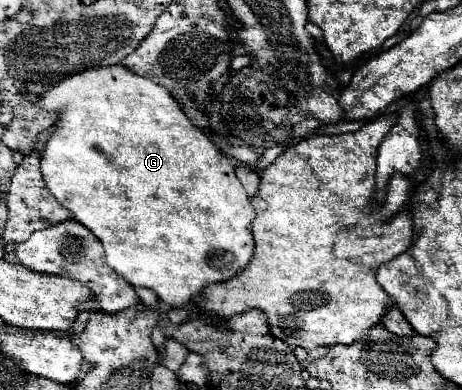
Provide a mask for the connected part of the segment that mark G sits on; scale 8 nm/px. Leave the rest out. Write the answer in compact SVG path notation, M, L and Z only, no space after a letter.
M114 64L114 66L98 66L98 68L90 68L90 70L66 76L64 80L58 82L58 86L52 86L50 90L46 90L42 94L38 106L46 112L58 114L58 128L54 130L54 134L50 134L50 138L44 146L44 154L40 158L42 178L50 190L50 194L64 208L68 208L74 214L76 222L86 226L102 242L108 266L114 268L120 276L124 276L132 286L150 288L158 294L158 298L164 304L168 304L172 308L182 308L194 296L200 296L206 284L224 282L228 278L234 278L236 274L240 274L240 270L246 268L246 264L254 252L254 238L252 238L252 230L250 230L254 214L252 214L250 200L244 194L244 188L240 186L230 160L214 146L214 142L206 134L202 134L202 130L198 126L192 124L192 120L184 114L178 100L172 98L172 94L168 90L164 90L162 86L158 86L156 82L152 82L144 76L138 76L136 72L128 70L122 64Z

